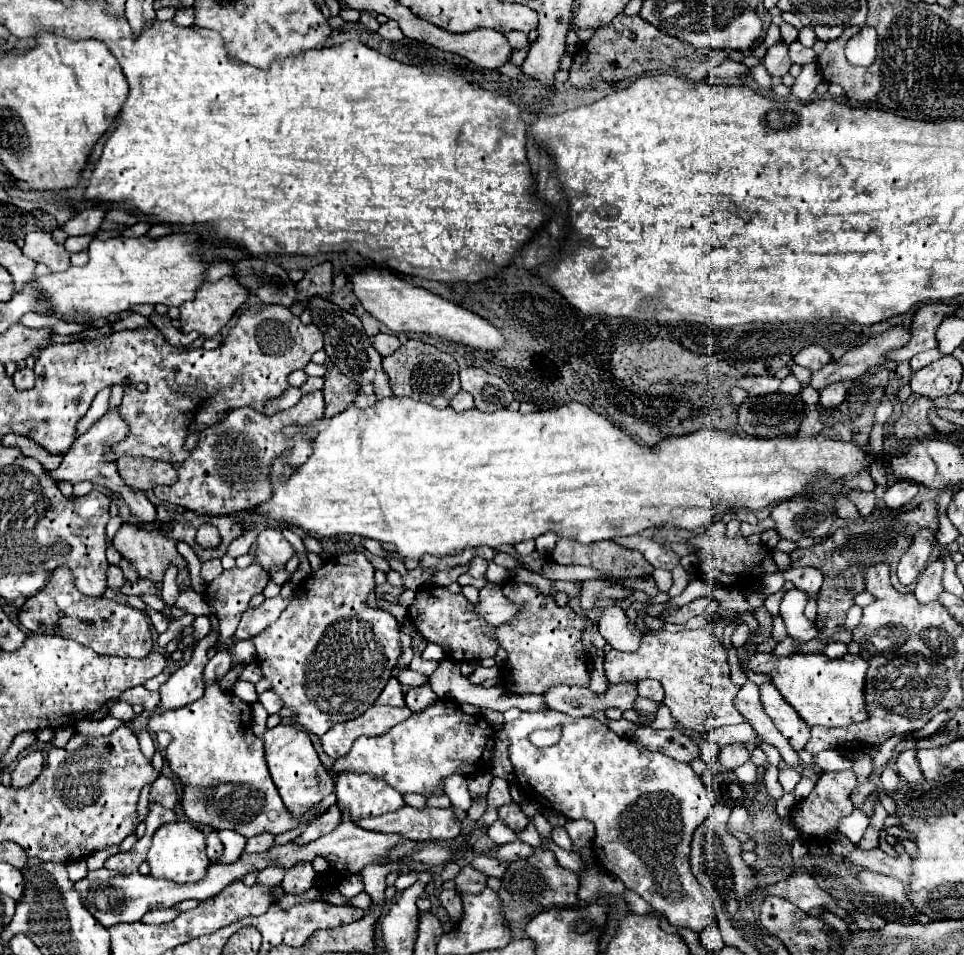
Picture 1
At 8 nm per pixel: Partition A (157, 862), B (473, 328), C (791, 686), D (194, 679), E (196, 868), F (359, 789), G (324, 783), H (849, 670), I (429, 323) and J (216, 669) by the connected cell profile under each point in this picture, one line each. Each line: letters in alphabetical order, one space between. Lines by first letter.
A E
B I
C H
D
F
G
J

